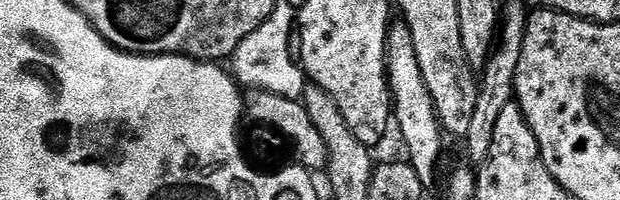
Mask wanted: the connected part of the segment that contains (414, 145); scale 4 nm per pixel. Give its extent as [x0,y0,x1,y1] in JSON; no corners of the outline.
[385,20,447,184]

